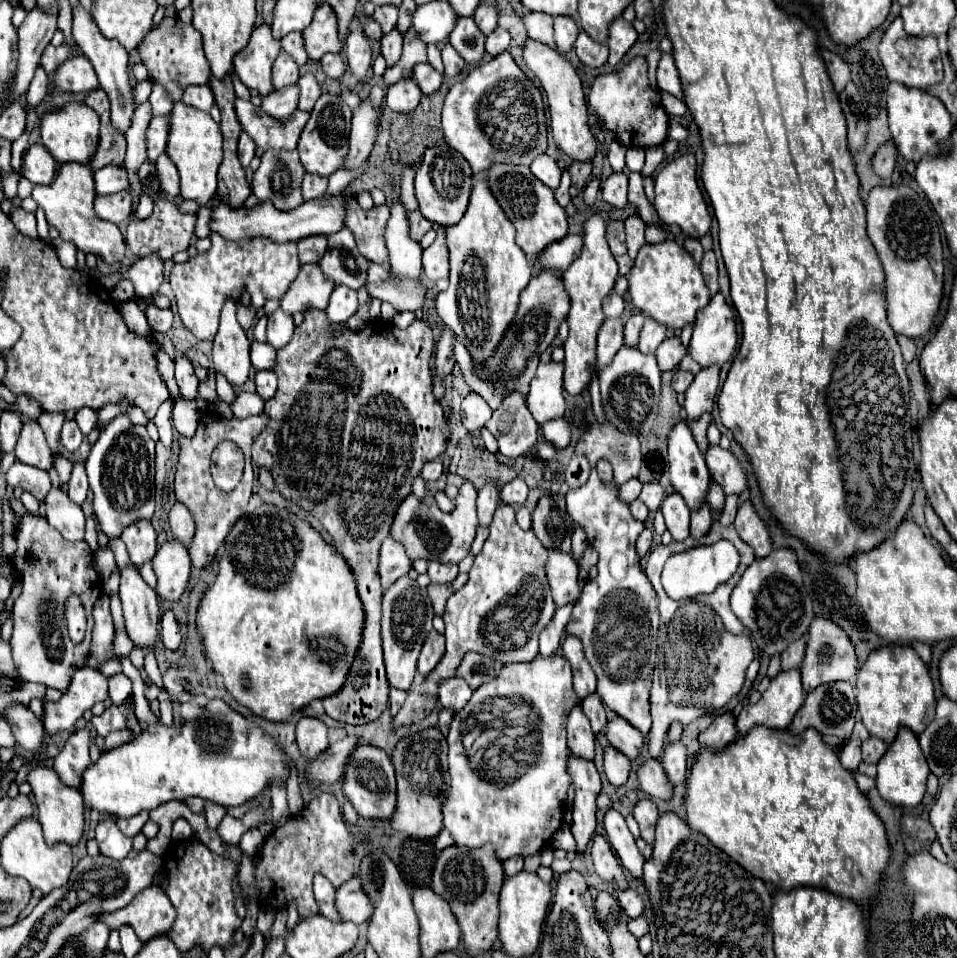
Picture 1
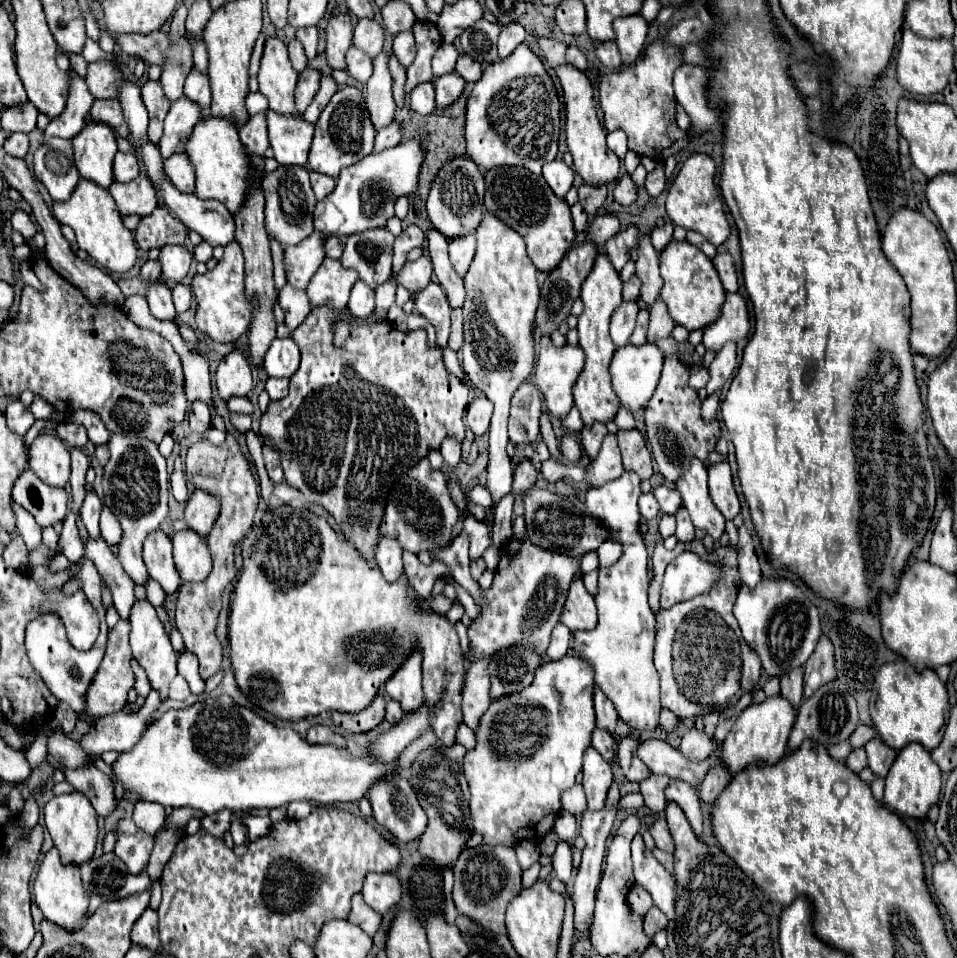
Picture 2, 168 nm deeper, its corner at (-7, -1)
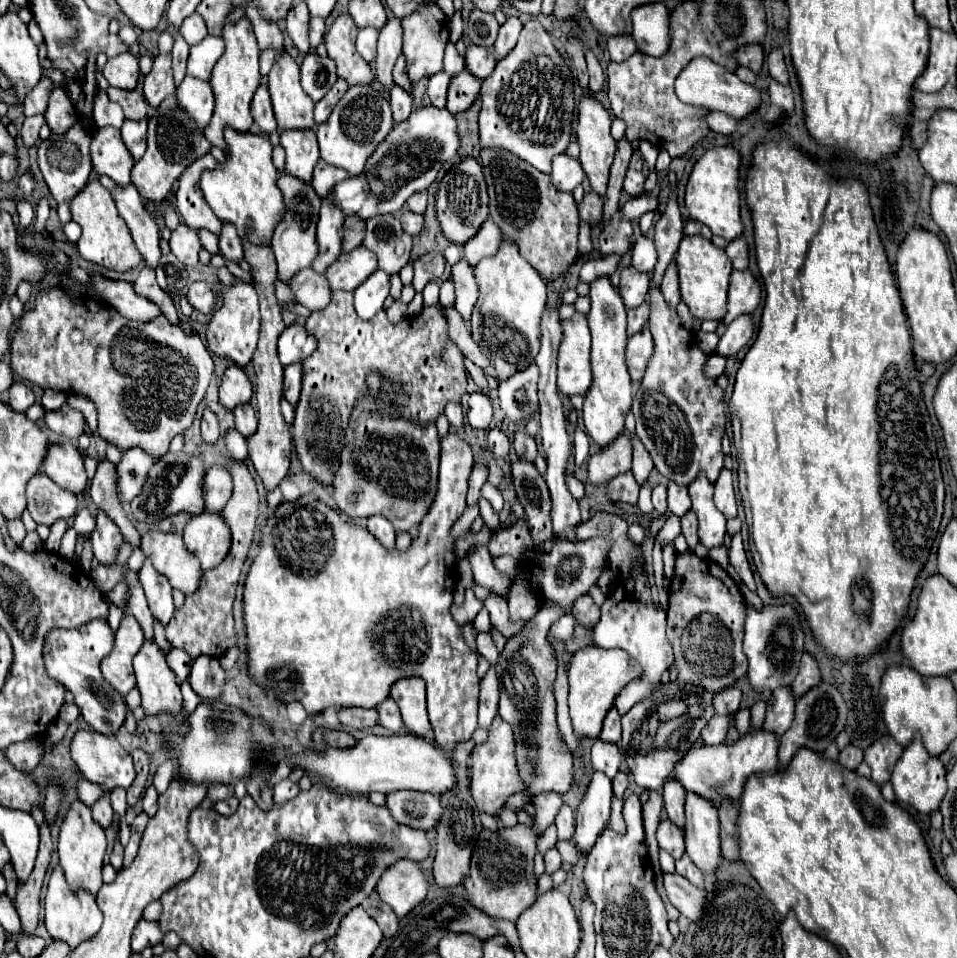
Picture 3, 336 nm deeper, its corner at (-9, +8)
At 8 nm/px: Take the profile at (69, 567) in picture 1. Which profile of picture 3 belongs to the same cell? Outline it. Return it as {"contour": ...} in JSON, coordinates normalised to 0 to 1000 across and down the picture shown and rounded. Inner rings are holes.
{"contour":[[[100,646],[94,652],[84,654],[84,657],[54,657],[46,667],[46,694],[48,694],[50,705],[54,709],[59,709],[61,713],[65,713],[77,725],[77,732],[79,732],[86,748],[92,753],[92,757],[98,763],[109,765],[109,767],[119,767],[125,761],[125,757],[130,755],[130,751],[132,751],[132,734],[127,732],[127,725],[123,725],[123,721],[119,721],[109,711],[109,707],[104,703],[104,690],[117,677],[119,677],[119,659],[115,657],[111,646]]]}

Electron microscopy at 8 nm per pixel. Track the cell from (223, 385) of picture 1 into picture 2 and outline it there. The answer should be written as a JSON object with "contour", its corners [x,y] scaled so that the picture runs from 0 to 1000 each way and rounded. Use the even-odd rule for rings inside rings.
{"contour":[[[255,413],[255,415],[242,415],[238,418],[238,428],[242,432],[263,432],[265,430],[265,424],[263,420]]]}

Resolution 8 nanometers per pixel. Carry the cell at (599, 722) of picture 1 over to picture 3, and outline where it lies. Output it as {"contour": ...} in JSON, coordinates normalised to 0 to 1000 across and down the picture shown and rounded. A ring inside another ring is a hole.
{"contour":[[[629,771],[621,773],[619,799],[623,805],[629,805],[639,813],[646,807],[648,794],[650,794],[650,786],[644,776],[629,776]]]}

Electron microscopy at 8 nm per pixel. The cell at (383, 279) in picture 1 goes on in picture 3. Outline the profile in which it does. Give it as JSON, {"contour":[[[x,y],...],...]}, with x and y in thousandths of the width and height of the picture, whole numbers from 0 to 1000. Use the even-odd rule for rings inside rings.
{"contour":[[[464,320],[464,329],[466,329],[466,337],[468,337],[468,352],[470,356],[485,368],[487,375],[491,375],[495,381],[499,383],[510,383],[512,377],[510,373],[499,364],[499,360],[495,358],[495,354],[491,352],[491,346],[487,341],[487,337],[483,335],[483,331],[479,329],[479,325],[474,320]]]}

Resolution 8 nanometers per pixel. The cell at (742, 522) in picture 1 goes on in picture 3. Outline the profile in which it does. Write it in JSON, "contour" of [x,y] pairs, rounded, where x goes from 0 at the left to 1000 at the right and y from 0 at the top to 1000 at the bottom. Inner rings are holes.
{"contour":[[[767,558],[765,561],[765,571],[763,571],[763,590],[769,594],[769,598],[775,602],[775,606],[780,609],[782,615],[790,615],[788,613],[788,600],[786,600],[786,594],[784,594],[784,588],[782,588],[782,581],[780,581],[780,575],[777,575],[777,567],[775,567],[775,558]]]}

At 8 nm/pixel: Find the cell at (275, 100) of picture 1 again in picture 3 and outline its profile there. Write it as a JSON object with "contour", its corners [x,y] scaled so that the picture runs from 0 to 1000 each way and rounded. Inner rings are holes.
{"contour":[[[322,55],[313,72],[316,72],[316,91],[326,101],[326,105],[334,105],[351,85],[351,68],[345,59]]]}

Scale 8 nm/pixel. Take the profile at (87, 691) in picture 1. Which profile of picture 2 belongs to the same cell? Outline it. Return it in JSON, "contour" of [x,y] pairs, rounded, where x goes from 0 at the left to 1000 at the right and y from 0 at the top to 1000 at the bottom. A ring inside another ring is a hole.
{"contour":[[[125,647],[115,658],[111,685],[109,685],[109,689],[107,689],[107,693],[104,693],[100,706],[98,706],[98,714],[94,716],[92,727],[90,727],[90,747],[92,749],[104,749],[104,747],[123,743],[132,737],[134,722],[140,718],[140,701],[138,701],[138,695],[136,695],[138,678],[134,674],[134,662],[136,662],[136,651],[130,649],[130,647]]]}

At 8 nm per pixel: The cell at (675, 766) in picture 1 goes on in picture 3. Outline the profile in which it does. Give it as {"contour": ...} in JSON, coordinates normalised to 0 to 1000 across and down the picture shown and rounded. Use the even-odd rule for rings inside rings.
{"contour":[[[744,748],[738,759],[734,761],[734,773],[738,778],[750,778],[757,776],[761,763],[761,748]]]}

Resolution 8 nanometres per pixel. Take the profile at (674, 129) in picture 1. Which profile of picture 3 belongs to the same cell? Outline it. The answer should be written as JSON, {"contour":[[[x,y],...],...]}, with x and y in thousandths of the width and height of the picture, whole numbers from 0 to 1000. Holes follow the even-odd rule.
{"contour":[[[727,59],[711,74],[706,82],[706,99],[711,105],[719,110],[736,112],[742,116],[754,116],[767,124],[780,122],[794,110],[794,97],[788,93],[788,89],[773,85],[767,76],[763,76],[761,72],[757,72],[740,59]]]}

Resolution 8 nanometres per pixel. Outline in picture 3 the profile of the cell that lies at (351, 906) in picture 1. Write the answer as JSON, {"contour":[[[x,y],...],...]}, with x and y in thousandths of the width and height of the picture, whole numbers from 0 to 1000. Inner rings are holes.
{"contour":[[[416,899],[397,913],[393,930],[397,938],[405,943],[416,957],[422,957],[439,941],[443,941],[447,932],[447,920],[441,913],[437,901]]]}

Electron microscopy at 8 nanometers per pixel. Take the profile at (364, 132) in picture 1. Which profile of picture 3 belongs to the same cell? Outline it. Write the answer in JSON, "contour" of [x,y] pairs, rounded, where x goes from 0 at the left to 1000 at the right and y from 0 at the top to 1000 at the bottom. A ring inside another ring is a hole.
{"contour":[[[410,18],[403,28],[399,28],[395,39],[395,55],[393,55],[393,85],[399,89],[399,95],[408,95],[410,70],[420,53],[420,28],[414,18]]]}

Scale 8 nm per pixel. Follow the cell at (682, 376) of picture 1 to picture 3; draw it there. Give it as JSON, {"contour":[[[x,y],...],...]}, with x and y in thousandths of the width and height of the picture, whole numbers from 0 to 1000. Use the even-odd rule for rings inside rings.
{"contour":[[[742,371],[740,377],[736,379],[736,391],[746,396],[746,394],[752,394],[757,389],[757,381],[759,381],[759,375],[754,371]]]}

